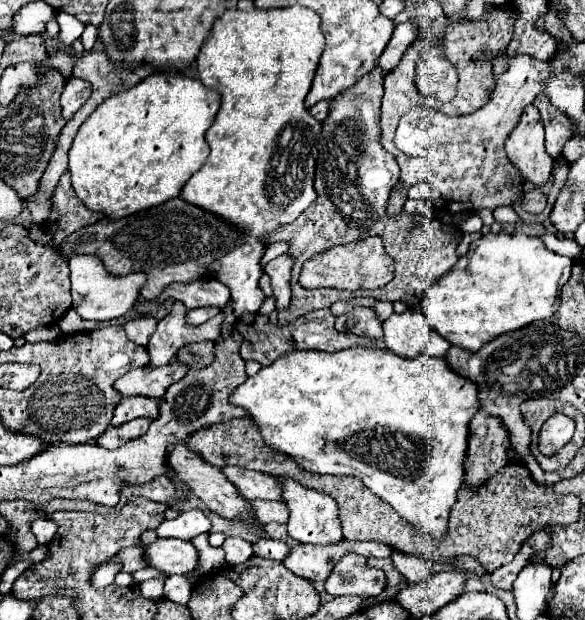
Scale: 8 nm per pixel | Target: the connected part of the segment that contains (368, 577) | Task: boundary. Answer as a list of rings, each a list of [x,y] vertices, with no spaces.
[[[347,552],[335,565],[325,582],[325,590],[331,596],[377,596],[383,592],[387,580],[385,572],[369,568],[365,556]]]

